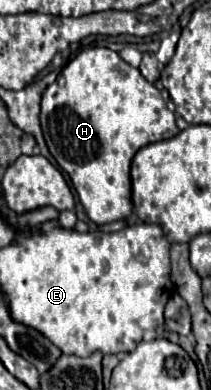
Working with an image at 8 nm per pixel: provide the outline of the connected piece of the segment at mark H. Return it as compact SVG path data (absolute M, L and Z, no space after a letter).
M107 47L85 49L63 67L55 83L49 85L43 93L41 127L51 155L71 177L71 183L79 195L81 205L85 207L87 217L97 225L127 219L133 213L129 177L133 155L149 143L171 139L179 133L175 115L167 109L167 103L163 101L159 89L151 85L137 67L131 67L119 57L119 53Z

